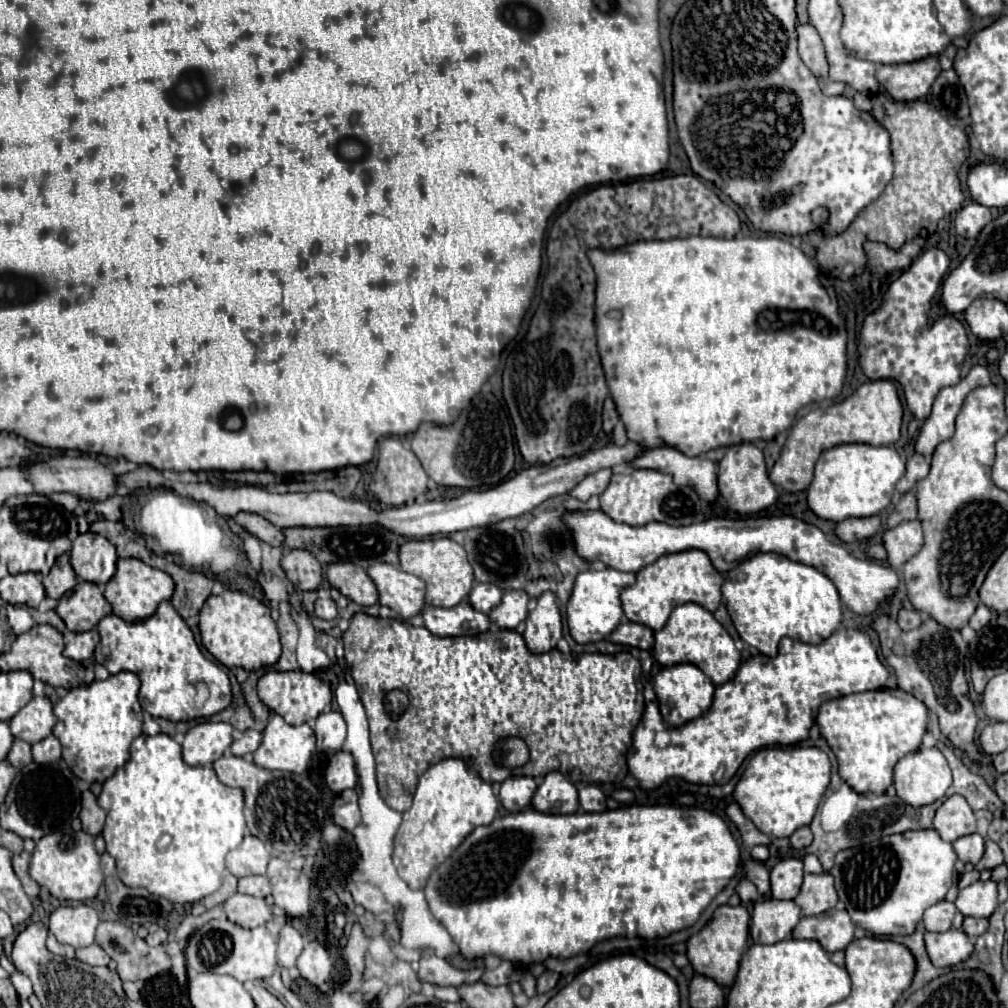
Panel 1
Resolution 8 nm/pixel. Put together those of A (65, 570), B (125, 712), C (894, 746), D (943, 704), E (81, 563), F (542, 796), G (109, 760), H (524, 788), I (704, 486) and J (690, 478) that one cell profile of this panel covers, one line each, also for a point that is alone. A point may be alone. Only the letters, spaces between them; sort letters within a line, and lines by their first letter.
A
B G
C
D
E
F
H
I J

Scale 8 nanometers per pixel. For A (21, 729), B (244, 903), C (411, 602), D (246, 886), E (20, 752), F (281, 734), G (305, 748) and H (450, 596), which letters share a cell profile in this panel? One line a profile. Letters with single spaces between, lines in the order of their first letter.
A
B
C
D
E
F G
H

